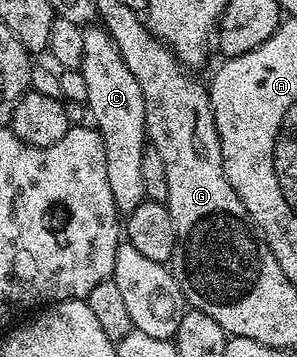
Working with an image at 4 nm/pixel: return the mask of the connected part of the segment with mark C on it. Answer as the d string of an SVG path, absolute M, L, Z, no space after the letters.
M86 28L83 32L83 63L80 70L83 79L87 79L87 109L91 114L92 124L100 133L105 144L105 154L107 155L107 183L111 183L111 195L115 199L115 207L118 214L128 215L139 207L142 201L146 200L143 191L143 174L141 164L143 163L143 151L147 147L147 134L145 131L145 100L143 91L139 87L137 77L127 71L123 63L117 46L110 40L109 34L104 28Z

